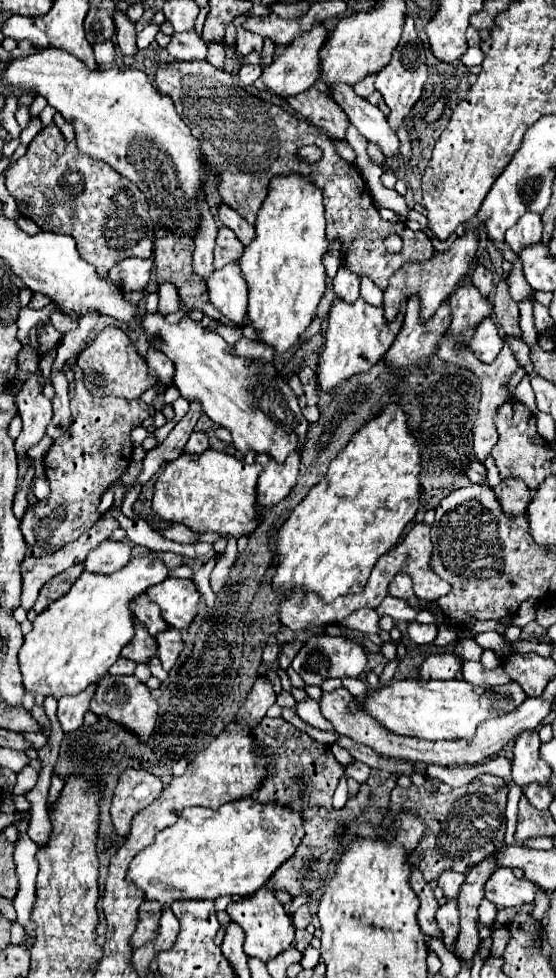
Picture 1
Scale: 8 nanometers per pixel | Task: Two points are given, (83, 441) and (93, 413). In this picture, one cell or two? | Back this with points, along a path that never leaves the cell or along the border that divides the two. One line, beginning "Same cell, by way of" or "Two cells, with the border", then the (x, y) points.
Same cell, by way of (91, 425)

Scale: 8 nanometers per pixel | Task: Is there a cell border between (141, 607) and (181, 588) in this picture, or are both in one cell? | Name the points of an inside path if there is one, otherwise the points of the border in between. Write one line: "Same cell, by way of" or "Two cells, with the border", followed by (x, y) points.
Two cells, with the border (147, 594), (151, 601), (159, 605), (163, 619), (166, 621), (166, 624), (170, 625), (170, 628)

